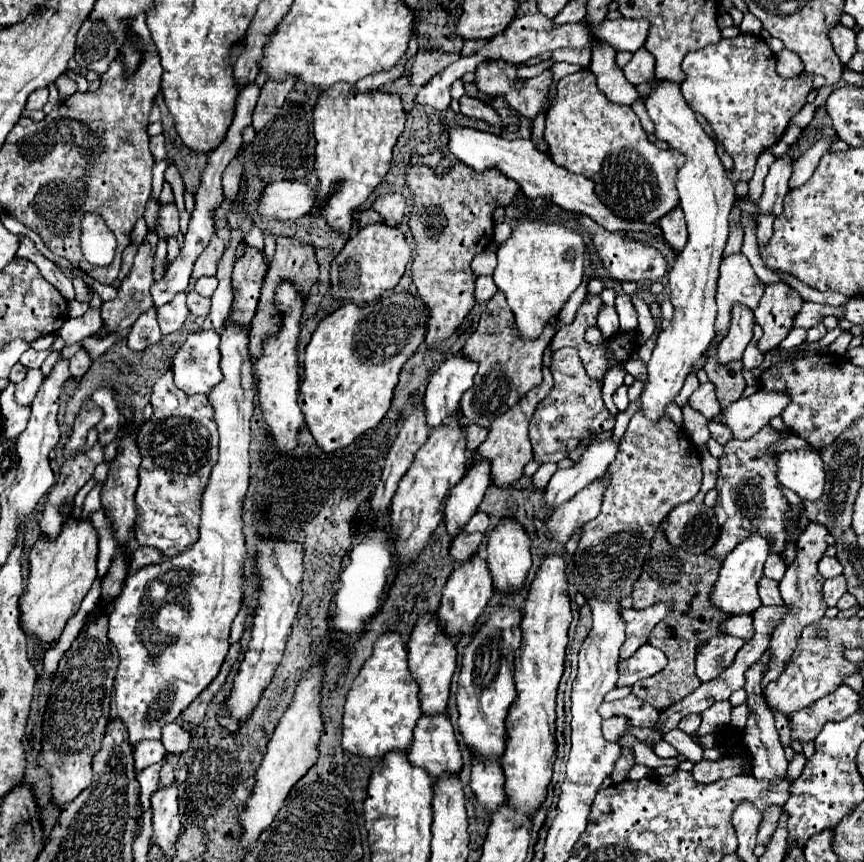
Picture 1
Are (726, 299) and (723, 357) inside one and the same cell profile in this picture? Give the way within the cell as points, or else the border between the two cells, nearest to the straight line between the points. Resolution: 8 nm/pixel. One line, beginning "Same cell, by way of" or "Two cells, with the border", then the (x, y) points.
Two cells, with the border (716, 347), (717, 344), (724, 340), (724, 337), (728, 336), (732, 311), (737, 304), (743, 305), (753, 312)

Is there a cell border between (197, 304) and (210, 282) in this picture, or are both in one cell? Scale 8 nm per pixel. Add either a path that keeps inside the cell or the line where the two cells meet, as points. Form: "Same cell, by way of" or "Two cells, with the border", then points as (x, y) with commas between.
Two cells, with the border (191, 288), (193, 290), (196, 290), (200, 295), (202, 295), (202, 297), (210, 298)

